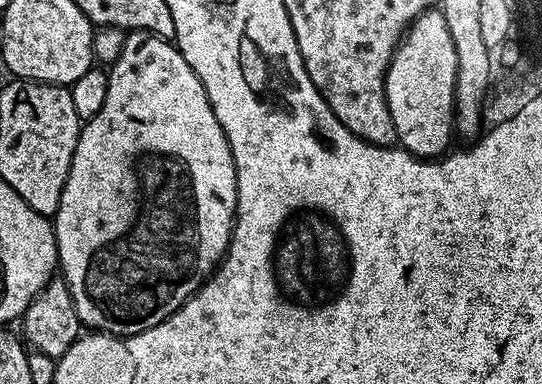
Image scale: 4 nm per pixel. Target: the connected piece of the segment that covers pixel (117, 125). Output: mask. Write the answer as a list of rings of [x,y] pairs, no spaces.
[[[129,31],[124,37],[122,54],[118,54],[118,58],[110,65],[106,102],[102,110],[94,114],[94,118],[83,121],[78,146],[70,162],[70,174],[62,190],[62,202],[54,217],[58,272],[70,290],[70,298],[74,298],[74,310],[78,310],[80,323],[85,329],[107,332],[110,336],[133,336],[142,330],[158,326],[158,322],[177,312],[216,271],[228,251],[228,244],[232,241],[232,223],[236,221],[234,158],[198,74],[190,70],[186,58],[182,58],[172,40],[144,38],[140,44],[140,39],[142,36],[139,31]]]

